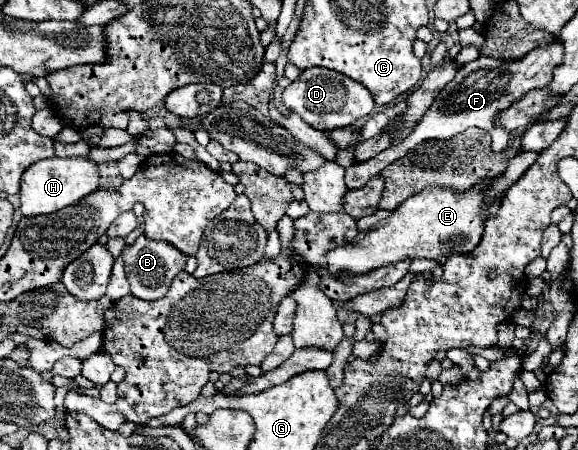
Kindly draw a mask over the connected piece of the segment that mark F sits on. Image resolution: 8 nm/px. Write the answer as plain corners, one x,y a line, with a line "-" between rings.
556,39
554,43
550,43
546,47
536,47
536,51
530,51
524,57
514,59
514,61
480,55
476,61
464,65
456,73
456,77
438,93
438,99
434,99
434,103
430,105
430,111
426,111
426,115
420,119
418,127
414,127
414,131
402,143
392,145
390,149
378,153
374,159
370,159
366,163
352,165
346,169
348,189
362,187
372,175
386,169
392,161
396,161
400,155
406,155
412,147
416,147
422,141
450,139
452,135
456,135
456,127
474,125
474,127
488,129
488,133
492,135
492,149
504,151
510,133
502,131
494,123
494,119
498,117
498,111
502,111
502,107
510,107
510,103
516,103
518,99
522,99
522,95
526,95
526,91
548,87
552,69
558,67
558,63
562,63
562,41
560,39

